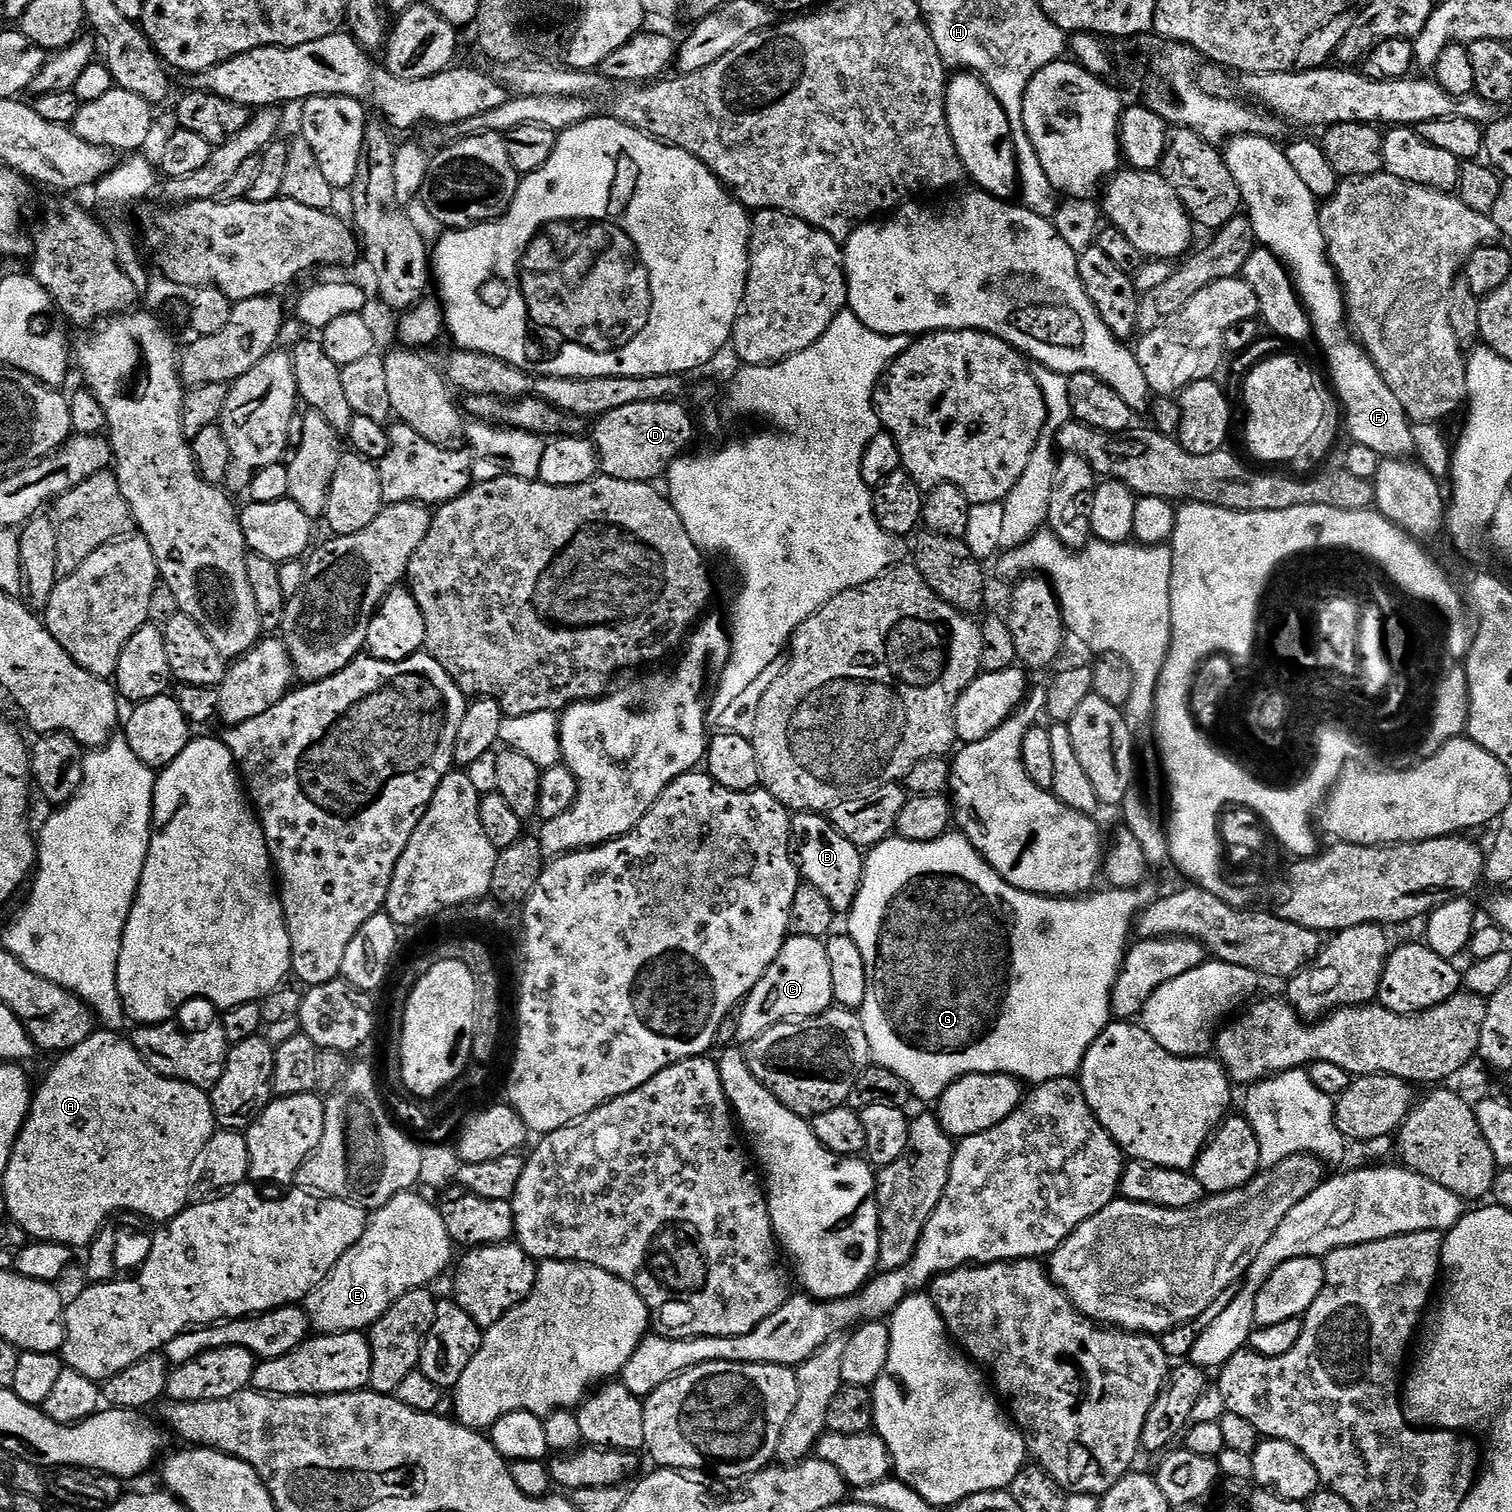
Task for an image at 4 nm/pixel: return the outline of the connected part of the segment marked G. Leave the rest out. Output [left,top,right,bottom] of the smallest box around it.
[846,834,1154,1102]

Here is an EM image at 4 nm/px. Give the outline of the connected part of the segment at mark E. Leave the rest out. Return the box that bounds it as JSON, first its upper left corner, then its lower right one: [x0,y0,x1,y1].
[302,1191,454,1336]

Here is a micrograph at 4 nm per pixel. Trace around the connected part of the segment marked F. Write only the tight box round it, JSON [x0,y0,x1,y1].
[1223,136,1415,458]

